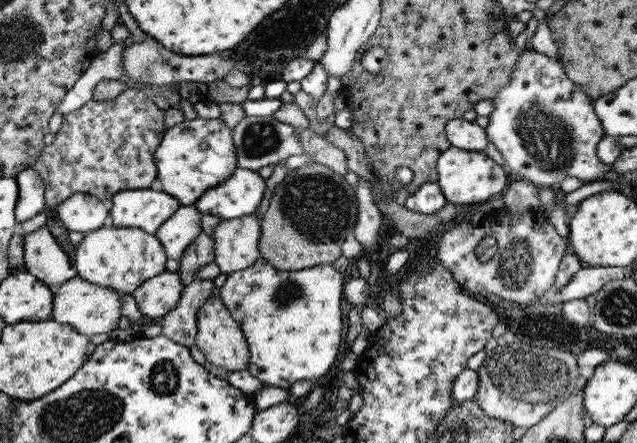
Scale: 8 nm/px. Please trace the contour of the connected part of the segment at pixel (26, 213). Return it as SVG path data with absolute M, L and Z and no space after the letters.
M34 167L16 175L20 187L18 199L18 222L21 225L25 221L37 216L45 209L44 182L35 172Z

